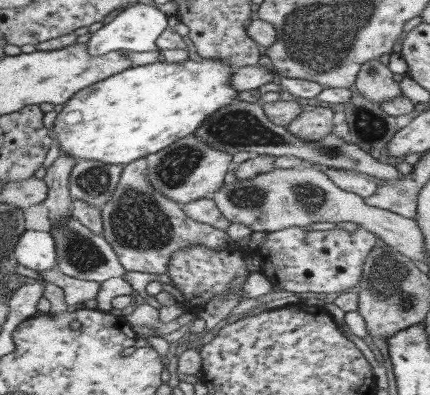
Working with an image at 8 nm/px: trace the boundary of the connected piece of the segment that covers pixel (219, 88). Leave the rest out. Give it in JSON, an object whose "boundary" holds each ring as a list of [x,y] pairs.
{"boundary":[[[216,57],[202,62],[188,59],[180,64],[160,60],[128,68],[75,92],[58,112],[50,135],[60,145],[60,153],[71,158],[130,164],[192,135],[210,114],[234,104],[239,91],[230,86],[230,76],[235,72]]]}

